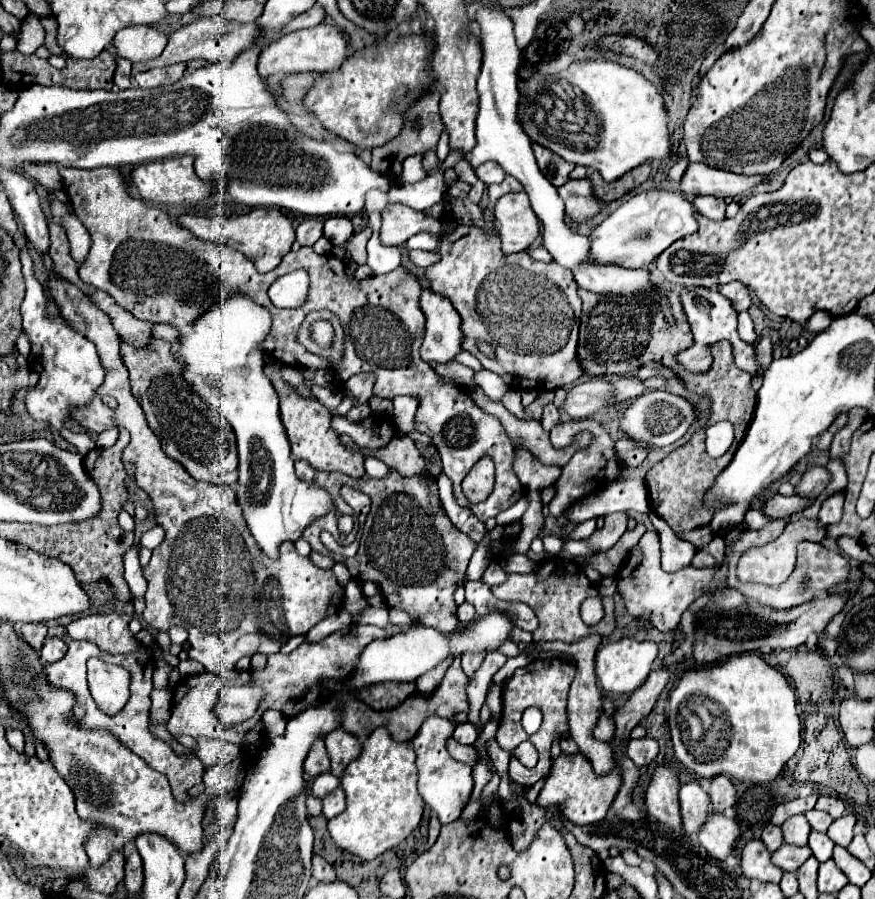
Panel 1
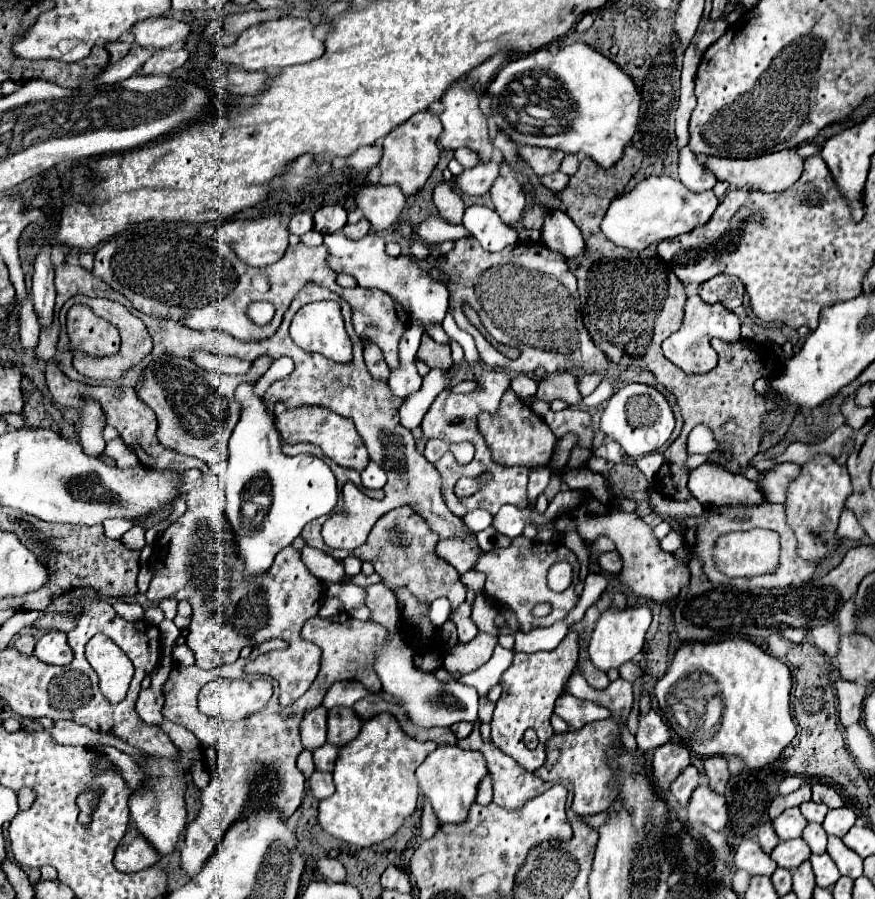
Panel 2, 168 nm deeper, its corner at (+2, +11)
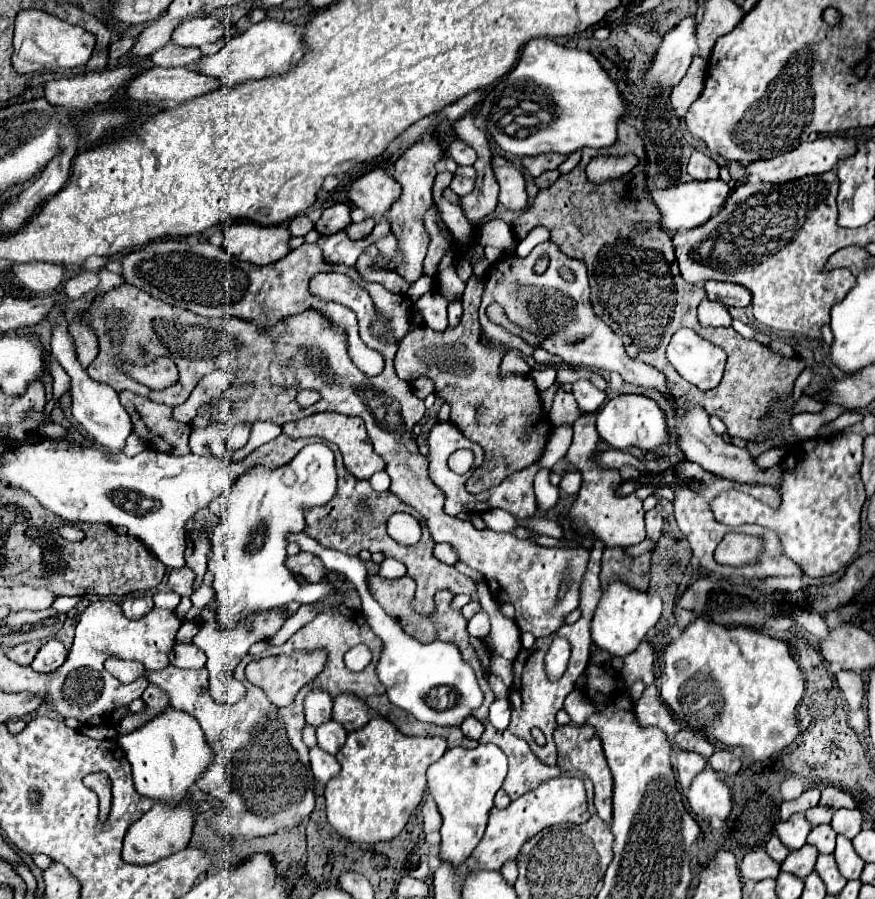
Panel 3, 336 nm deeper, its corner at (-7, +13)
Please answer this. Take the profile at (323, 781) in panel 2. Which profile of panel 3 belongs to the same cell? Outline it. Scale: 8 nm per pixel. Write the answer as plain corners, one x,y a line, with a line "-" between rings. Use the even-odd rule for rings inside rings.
320,747
310,749
310,763
312,763
312,773
318,781
328,783
330,779
338,777
340,773
340,765
334,757
330,757
328,753
324,753

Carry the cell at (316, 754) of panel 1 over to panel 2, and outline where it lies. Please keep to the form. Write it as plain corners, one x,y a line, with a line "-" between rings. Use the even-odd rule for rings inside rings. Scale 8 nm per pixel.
323,705
307,709
303,715
303,721
299,725
301,731
301,743
305,749
313,751
321,747
327,739
327,709

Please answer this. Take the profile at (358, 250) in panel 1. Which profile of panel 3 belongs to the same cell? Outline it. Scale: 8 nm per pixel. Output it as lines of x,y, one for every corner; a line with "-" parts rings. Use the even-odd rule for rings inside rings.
364,219
362,223
352,223
348,229
346,229
346,233
348,233
348,237
350,239
362,239
362,237
366,237
366,235
370,235
370,231
374,229
374,219

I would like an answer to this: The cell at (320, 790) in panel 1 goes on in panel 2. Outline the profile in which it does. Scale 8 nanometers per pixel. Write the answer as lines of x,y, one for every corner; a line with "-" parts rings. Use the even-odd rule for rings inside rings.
325,743
321,747
317,747
313,751
313,761
315,761
315,767
319,771
331,771
333,769
333,763
337,759
337,751
339,747
337,745
331,745
331,743

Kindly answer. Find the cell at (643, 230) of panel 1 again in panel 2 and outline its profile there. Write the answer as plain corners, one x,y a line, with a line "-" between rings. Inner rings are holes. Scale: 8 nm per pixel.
647,177
633,191
625,193
623,197
611,203
601,223
601,231
615,245
641,251
655,241
679,237
683,233
693,231
697,225
705,225
717,205
719,199
713,191
693,193
681,181
675,181
671,177

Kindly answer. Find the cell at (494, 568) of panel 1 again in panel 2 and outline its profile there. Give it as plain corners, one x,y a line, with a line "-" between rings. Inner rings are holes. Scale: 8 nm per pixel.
471,569
460,575
460,581
477,594
484,590
485,575
475,569

